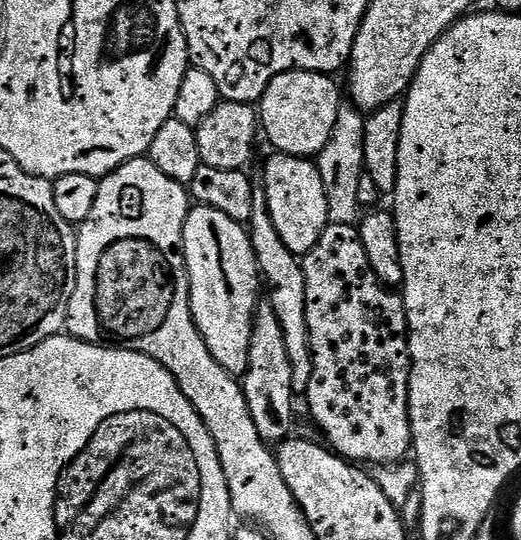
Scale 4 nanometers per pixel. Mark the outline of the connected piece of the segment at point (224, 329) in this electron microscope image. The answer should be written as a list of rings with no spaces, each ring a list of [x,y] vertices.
[[[201,205],[191,206],[182,230],[182,256],[186,258],[186,272],[190,282],[192,317],[200,337],[204,337],[204,345],[208,345],[208,353],[216,357],[216,361],[229,375],[245,375],[248,369],[254,308],[260,302],[260,272],[250,244],[249,230],[243,224],[232,221],[232,217],[224,217],[224,213],[216,209]]]

